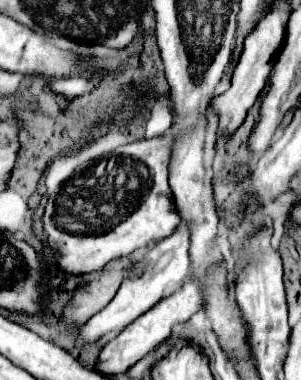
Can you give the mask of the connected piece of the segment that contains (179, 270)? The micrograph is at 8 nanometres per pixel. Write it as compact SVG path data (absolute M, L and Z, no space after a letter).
M182 222L174 234L170 234L168 238L156 242L152 248L142 252L142 258L136 262L136 266L142 268L142 272L136 276L128 276L128 280L124 280L124 284L118 288L116 296L112 298L112 302L102 308L98 314L94 314L82 328L80 328L80 344L86 342L94 342L102 336L114 336L120 330L124 330L128 324L132 324L138 316L142 316L144 312L148 312L154 304L158 304L162 300L162 294L168 286L180 284L188 274L190 274L190 256L188 256L188 248L190 248L190 232L188 226Z

